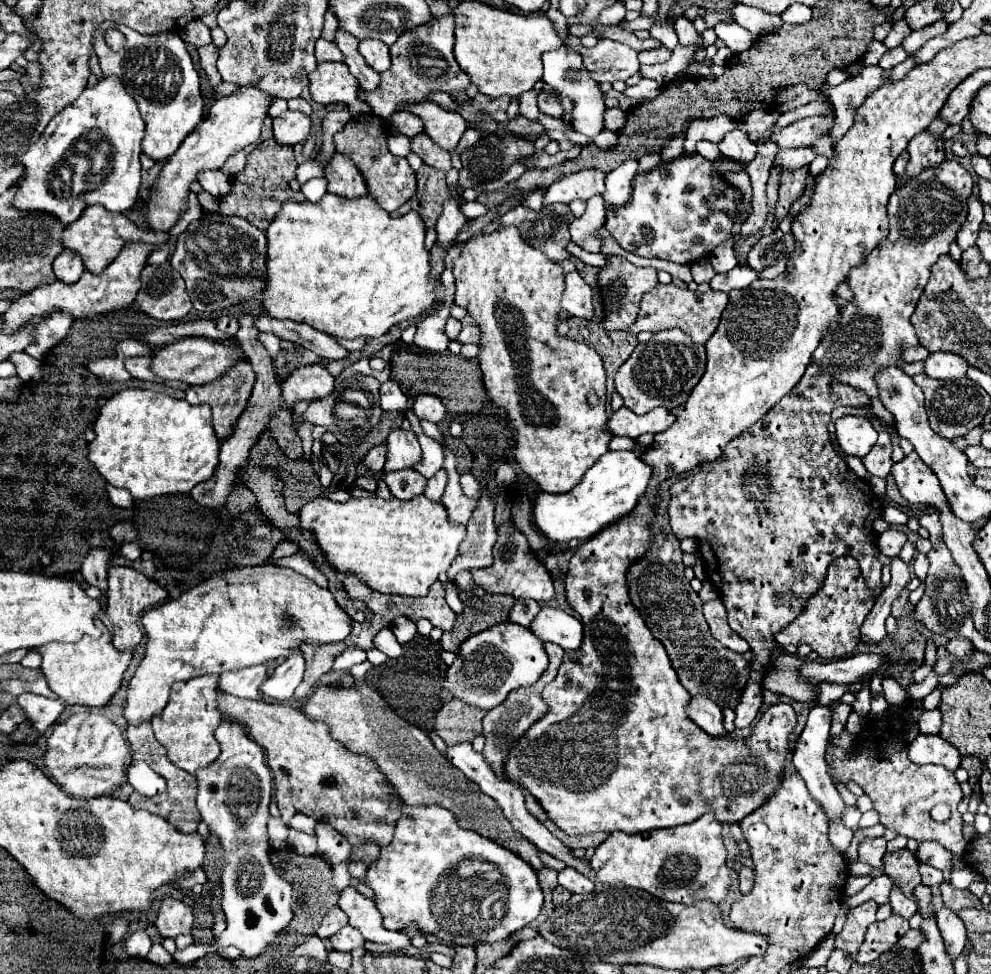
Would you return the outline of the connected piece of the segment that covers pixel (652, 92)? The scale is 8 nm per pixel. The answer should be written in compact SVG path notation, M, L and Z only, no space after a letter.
M643 78L638 85L628 87L622 93L636 101L643 103L645 101L651 101L659 95L661 91L661 85L651 79Z

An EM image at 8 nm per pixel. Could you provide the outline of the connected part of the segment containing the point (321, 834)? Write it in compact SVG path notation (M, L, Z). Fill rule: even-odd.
M327 823L317 825L317 855L321 859L325 859L329 865L337 865L341 861L347 861L349 849L351 849L349 841L341 839L331 825Z

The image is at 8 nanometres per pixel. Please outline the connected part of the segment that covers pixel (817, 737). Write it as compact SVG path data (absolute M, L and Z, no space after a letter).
M815 705L813 711L809 713L807 725L799 737L799 741L795 743L795 753L793 753L793 765L797 767L797 773L803 777L803 781L807 783L807 789L811 793L811 797L815 801L819 801L819 805L823 807L825 815L829 821L841 821L843 819L843 809L845 809L845 801L841 797L841 793L837 791L833 779L827 773L827 763L825 763L825 747L829 743L829 729L831 729L831 707L825 705Z

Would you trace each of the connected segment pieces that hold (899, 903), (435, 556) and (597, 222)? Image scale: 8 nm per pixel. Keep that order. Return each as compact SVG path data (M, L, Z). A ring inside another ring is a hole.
M899 887L891 889L891 907L893 907L893 913L903 915L905 919L911 919L913 913L917 911L917 903L911 897L907 897Z
M369 495L345 503L317 497L299 511L299 519L301 529L315 533L319 547L335 569L341 573L357 573L379 593L409 597L423 597L439 575L449 571L467 535L465 525L449 521L441 501L431 501L425 495L417 495L409 501Z
M595 195L589 199L585 213L581 217L577 217L569 229L571 241L589 253L601 253L601 247L603 247L603 239L597 235L597 231L605 223L605 211L595 209L595 205L605 205L601 195Z

